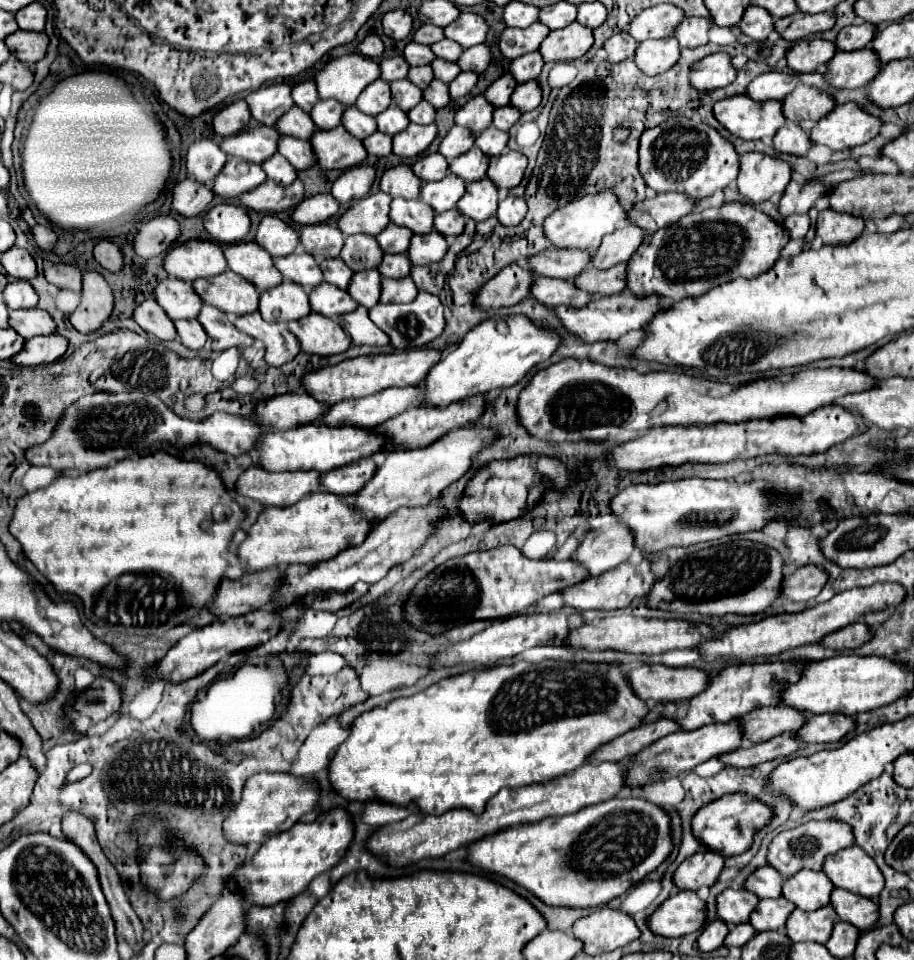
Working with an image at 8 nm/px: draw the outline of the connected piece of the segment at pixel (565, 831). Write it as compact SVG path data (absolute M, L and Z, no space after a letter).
M642 795L614 797L600 805L590 805L568 817L546 817L532 825L518 825L496 835L484 837L470 847L470 861L498 875L504 875L532 891L548 905L564 907L598 907L614 897L620 897L658 865L662 865L674 849L670 815Z

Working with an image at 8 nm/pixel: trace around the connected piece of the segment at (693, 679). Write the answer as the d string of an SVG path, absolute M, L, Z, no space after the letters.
M644 665L628 673L636 695L650 705L676 703L694 693L702 693L708 685L710 673L700 667L668 667L668 665Z

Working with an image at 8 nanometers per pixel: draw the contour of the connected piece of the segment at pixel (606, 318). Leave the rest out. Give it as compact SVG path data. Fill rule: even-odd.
M628 289L622 291L620 295L610 295L610 297L594 297L588 305L584 307L568 307L568 305L560 305L556 307L560 323L570 331L580 335L582 339L594 343L594 341L616 341L622 335L626 335L626 331L632 329L642 329L648 325L648 321L652 321L652 317L656 317L656 313L660 311L660 295L648 295L648 297L636 297L634 293L630 293Z

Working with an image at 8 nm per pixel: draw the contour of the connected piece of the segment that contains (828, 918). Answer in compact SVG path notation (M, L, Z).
M826 905L816 911L802 911L794 909L786 921L786 935L792 943L798 941L828 941L828 933L832 933L832 925L836 921L836 911Z

